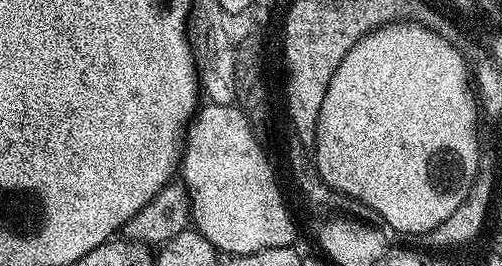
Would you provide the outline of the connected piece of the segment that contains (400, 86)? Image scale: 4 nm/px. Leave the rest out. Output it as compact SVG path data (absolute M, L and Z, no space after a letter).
M398 25L398 29L383 29L374 33L374 37L365 37L362 45L356 46L354 53L344 55L344 59L338 68L338 77L333 77L330 84L330 93L324 94L322 104L322 125L318 125L318 158L316 163L322 165L322 176L328 188L335 194L351 197L362 205L367 205L374 213L379 213L392 228L398 233L418 233L424 235L452 211L456 211L460 203L464 203L464 197L472 187L474 177L478 171L478 153L480 140L478 141L478 105L476 102L475 86L472 84L472 73L468 68L468 62L460 51L451 48L439 36L430 36L423 29L410 29L410 25Z

